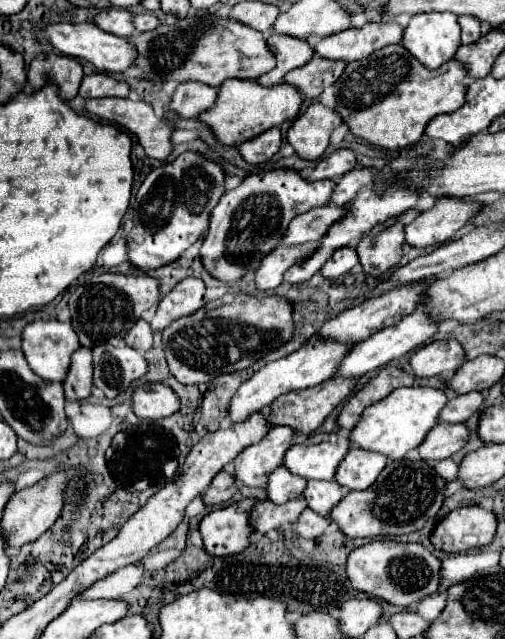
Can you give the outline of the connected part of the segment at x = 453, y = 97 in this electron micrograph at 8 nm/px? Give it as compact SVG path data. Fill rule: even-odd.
M391 44L391 46L385 46L385 48L369 54L369 58L355 60L355 62L347 64L339 82L335 82L337 112L349 124L351 132L355 136L367 140L369 144L381 146L381 148L387 148L387 150L409 148L409 146L413 146L421 140L431 118L435 118L437 114L443 114L443 112L453 112L459 106L463 106L463 100L465 100L465 94L467 94L463 80L467 76L469 76L467 64L459 62L457 58L451 58L443 66L429 70L413 54L407 54L403 44Z

